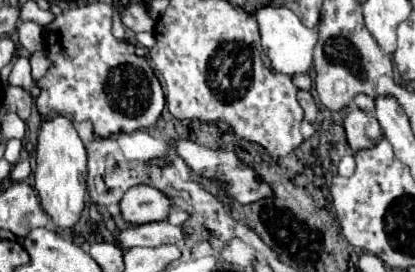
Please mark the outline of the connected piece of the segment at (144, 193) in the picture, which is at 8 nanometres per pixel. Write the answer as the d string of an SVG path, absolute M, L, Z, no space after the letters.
M133 186L119 202L121 216L129 224L149 224L167 218L171 210L169 198L161 196L153 186Z

